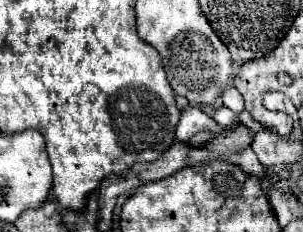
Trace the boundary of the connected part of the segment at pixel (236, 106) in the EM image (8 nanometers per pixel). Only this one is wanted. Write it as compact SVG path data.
M228 86L228 90L222 94L222 104L226 108L230 108L232 112L240 114L244 110L244 100L242 100L242 94L234 88L234 86Z

